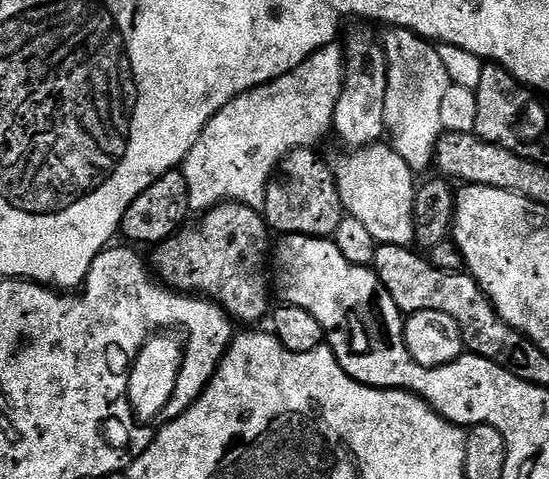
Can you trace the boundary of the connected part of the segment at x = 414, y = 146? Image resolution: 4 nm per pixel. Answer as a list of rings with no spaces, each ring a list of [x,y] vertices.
[[[389,27],[383,46],[388,59],[389,81],[386,85],[386,132],[392,137],[394,151],[407,161],[415,173],[432,168],[437,143],[443,134],[439,121],[439,105],[443,93],[452,85],[476,90],[482,77],[484,60],[455,46],[434,46],[430,40],[408,31],[406,27]]]

